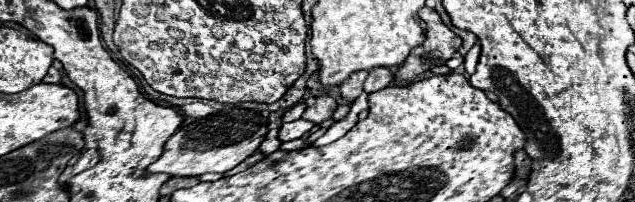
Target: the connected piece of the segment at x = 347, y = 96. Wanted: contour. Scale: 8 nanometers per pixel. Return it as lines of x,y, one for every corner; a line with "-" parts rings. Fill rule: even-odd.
358,71
358,73
354,73
348,81
344,81
344,83
340,85
340,95
342,95
342,99
344,99
346,103
352,103
352,101
364,91
362,85
364,85
366,77
368,77
368,71

